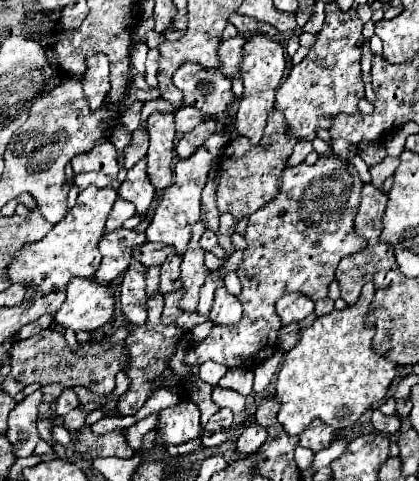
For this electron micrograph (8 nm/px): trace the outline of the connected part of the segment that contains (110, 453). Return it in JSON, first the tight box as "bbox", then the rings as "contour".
{"bbox":[73,423,135,463],"contour":[[[87,423],[73,433],[73,443],[75,443],[75,451],[89,463],[93,463],[95,457],[125,457],[125,459],[129,459],[135,455],[133,447],[129,447],[123,431],[95,435]]]}

